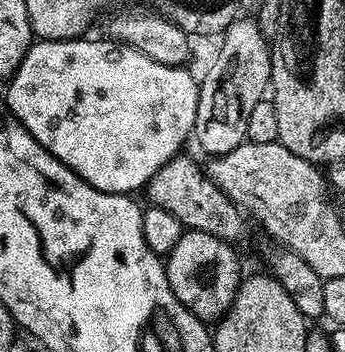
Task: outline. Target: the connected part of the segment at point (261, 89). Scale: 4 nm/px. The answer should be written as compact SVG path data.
M237 17L221 35L220 42L218 59L200 78L192 135L209 156L227 154L247 141L248 116L267 97L270 84L270 42L253 17Z

